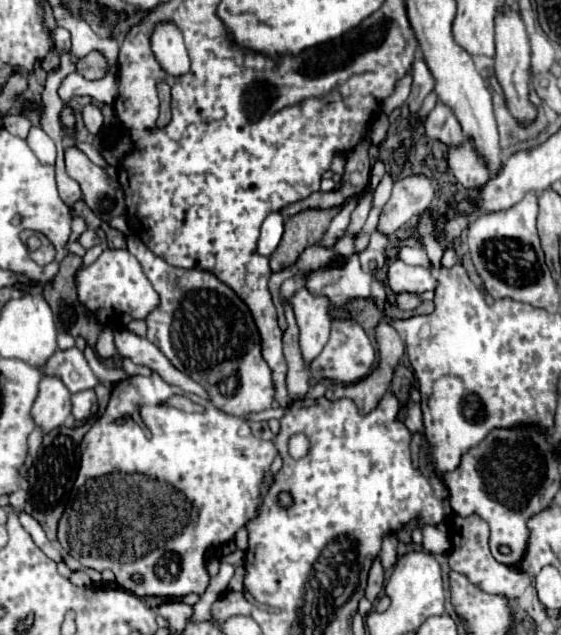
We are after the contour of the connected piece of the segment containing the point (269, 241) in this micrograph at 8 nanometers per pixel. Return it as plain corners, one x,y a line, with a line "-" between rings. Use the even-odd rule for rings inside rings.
271,213
263,225
261,225
261,237
257,243
257,253
261,255
271,255
275,251
275,245
279,245
279,237
283,237
283,217
281,213

